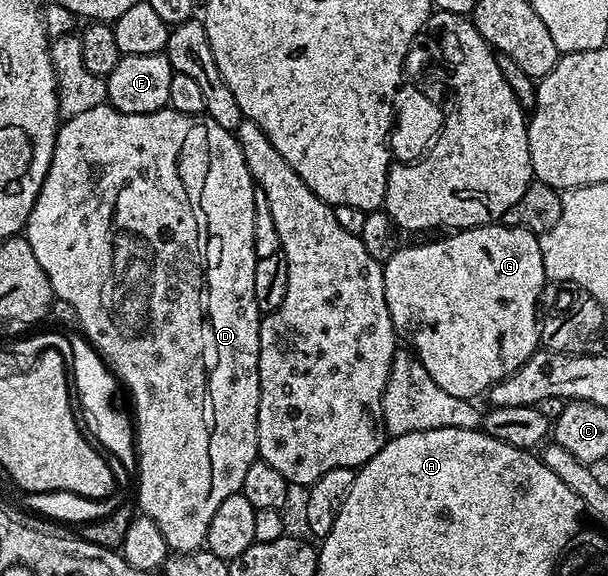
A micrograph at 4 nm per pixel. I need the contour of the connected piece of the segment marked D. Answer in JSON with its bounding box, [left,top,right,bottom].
[23,104,263,554]

